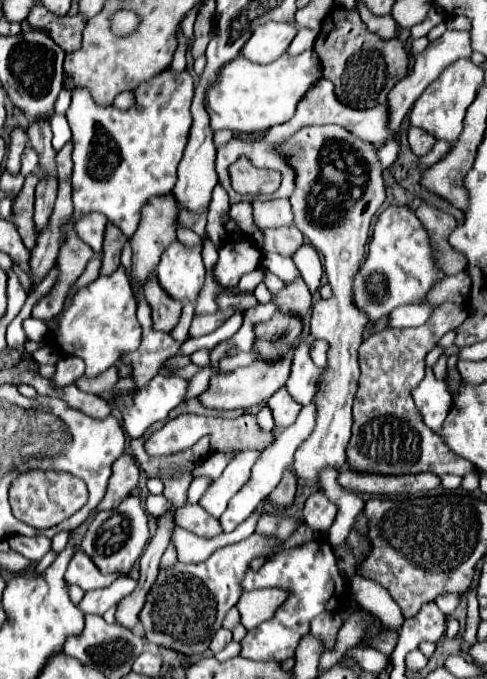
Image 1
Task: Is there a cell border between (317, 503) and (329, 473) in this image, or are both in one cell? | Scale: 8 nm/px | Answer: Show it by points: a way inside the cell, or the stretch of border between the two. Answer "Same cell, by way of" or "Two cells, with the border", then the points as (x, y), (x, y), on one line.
Two cells, with the border (324, 492), (326, 497), (338, 507), (335, 521), (326, 535)

